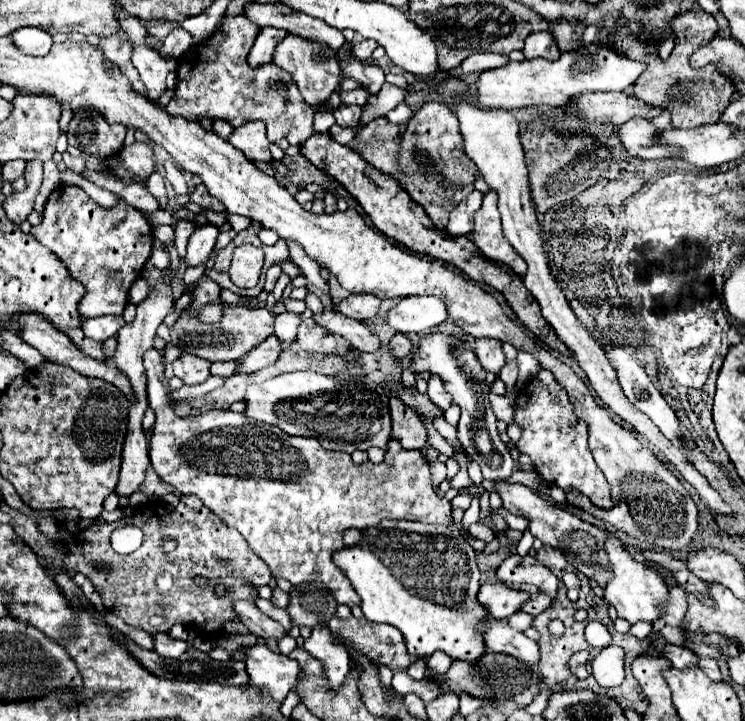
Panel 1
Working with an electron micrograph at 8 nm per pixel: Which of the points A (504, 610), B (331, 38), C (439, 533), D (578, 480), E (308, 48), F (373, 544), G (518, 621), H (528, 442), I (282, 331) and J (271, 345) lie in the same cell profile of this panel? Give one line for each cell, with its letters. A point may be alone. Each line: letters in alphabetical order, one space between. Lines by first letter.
A
B
C F
D H
E
G
I
J

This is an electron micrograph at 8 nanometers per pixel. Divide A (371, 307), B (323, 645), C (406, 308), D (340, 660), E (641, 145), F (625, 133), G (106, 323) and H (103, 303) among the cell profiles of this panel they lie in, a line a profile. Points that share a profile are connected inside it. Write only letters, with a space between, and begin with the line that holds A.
A
B D
C
E F
G
H

